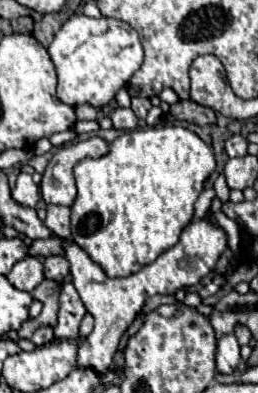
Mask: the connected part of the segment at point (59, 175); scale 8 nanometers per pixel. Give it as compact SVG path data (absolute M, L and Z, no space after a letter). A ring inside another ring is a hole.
M91 136L85 140L75 140L61 146L53 158L49 160L43 180L41 180L41 196L47 204L63 204L71 206L75 200L75 184L73 184L73 166L83 158L99 158L107 154L109 146L99 136Z

